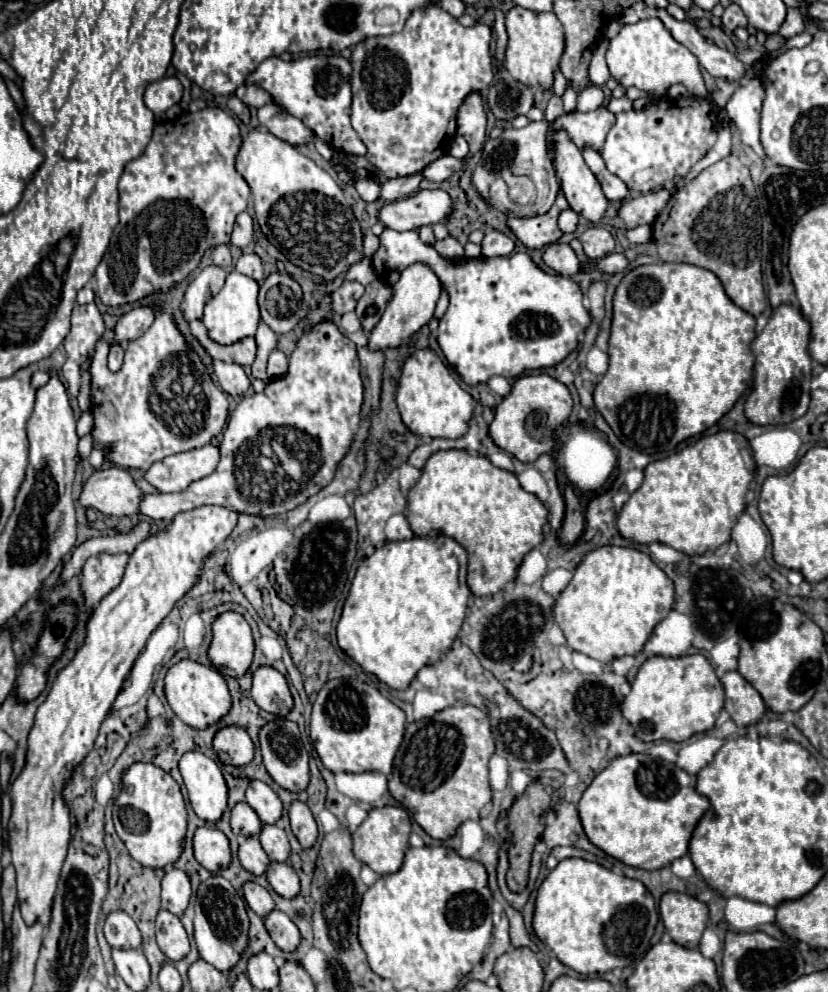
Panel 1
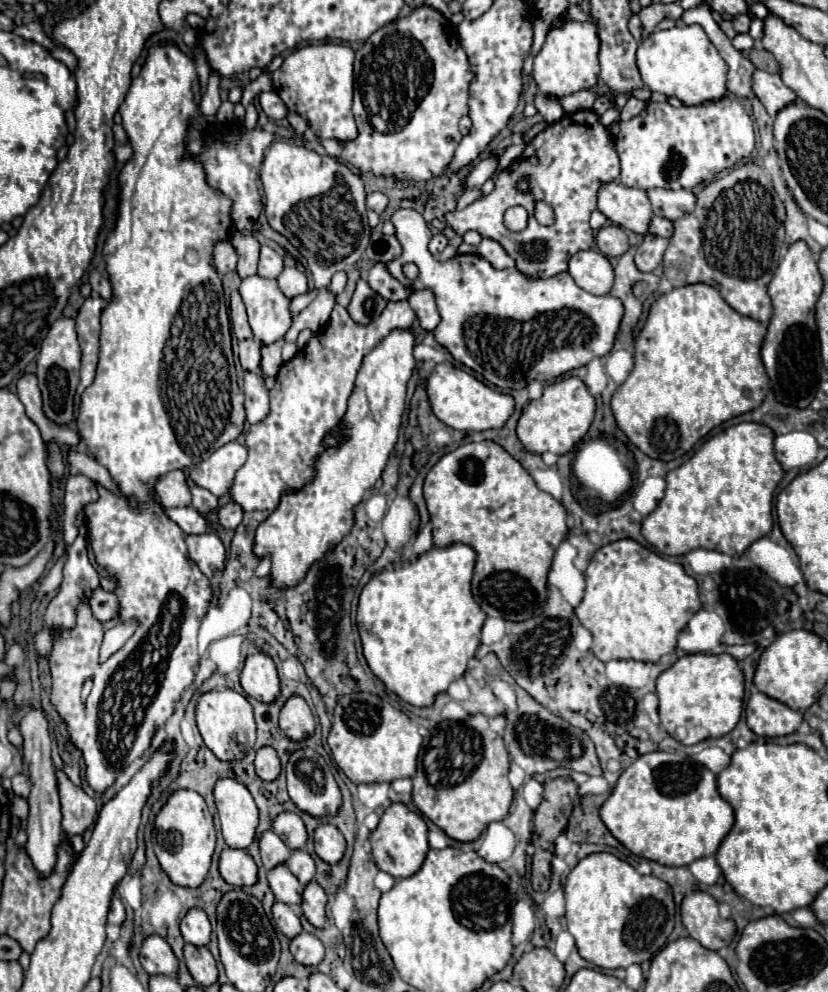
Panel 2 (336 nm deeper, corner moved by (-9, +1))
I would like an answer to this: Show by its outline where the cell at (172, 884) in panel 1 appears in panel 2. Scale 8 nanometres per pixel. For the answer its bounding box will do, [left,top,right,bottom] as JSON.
[181,908,211,946]

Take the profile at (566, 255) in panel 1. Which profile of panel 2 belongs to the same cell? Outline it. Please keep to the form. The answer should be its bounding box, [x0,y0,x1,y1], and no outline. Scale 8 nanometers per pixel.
[569,250,613,294]

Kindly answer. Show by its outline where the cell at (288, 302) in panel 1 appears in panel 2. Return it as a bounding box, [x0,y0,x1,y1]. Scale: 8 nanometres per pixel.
[277,266,307,298]

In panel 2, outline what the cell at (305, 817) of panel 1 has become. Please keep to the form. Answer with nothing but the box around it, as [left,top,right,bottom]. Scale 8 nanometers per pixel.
[313,824,345,864]

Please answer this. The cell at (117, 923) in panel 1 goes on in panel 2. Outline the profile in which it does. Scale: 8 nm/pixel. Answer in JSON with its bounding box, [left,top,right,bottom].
[139,934,177,974]

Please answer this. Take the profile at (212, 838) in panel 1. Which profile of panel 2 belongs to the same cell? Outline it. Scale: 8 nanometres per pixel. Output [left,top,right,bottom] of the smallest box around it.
[219,846,257,886]

